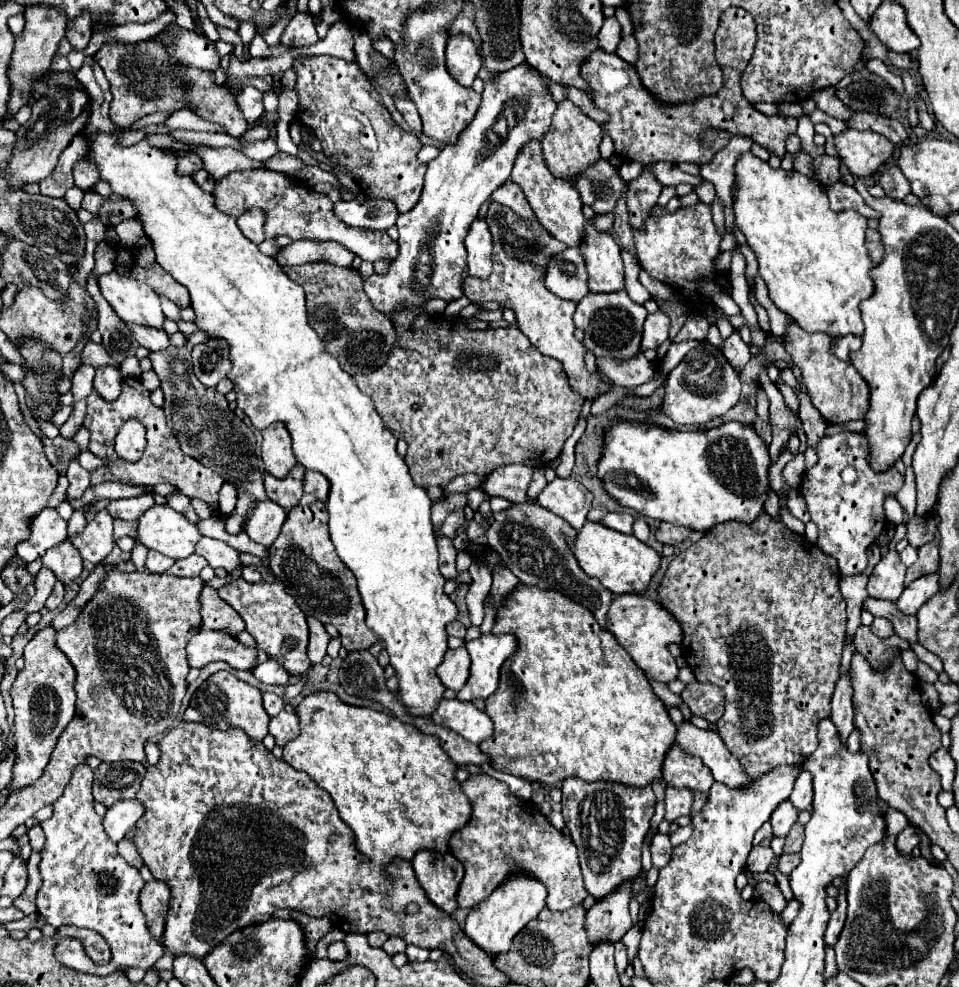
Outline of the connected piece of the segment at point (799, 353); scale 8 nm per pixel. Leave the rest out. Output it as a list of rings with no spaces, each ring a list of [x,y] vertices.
[[[788,318],[788,328],[784,334],[784,348],[790,354],[792,362],[802,372],[802,382],[812,398],[812,404],[824,416],[826,422],[842,424],[848,420],[862,420],[864,412],[868,412],[868,384],[852,364],[840,362],[830,354],[832,338],[824,332],[804,332],[792,318]]]

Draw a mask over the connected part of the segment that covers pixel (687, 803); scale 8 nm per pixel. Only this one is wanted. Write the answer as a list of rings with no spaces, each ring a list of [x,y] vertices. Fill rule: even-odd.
[[[666,786],[666,792],[664,792],[666,816],[664,816],[664,820],[674,822],[680,816],[690,816],[690,808],[692,808],[692,792],[690,790],[676,790],[672,786]]]

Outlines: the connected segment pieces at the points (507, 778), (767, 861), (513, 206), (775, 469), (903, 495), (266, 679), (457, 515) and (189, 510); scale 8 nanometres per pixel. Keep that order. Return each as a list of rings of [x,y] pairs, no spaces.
[[[483,763],[480,768],[484,773],[496,778],[497,780],[500,780],[501,782],[508,784],[508,786],[510,786],[510,791],[514,795],[525,800],[529,800],[531,798],[532,786],[528,780],[518,778],[516,776],[512,776],[500,771],[498,772],[494,769],[489,769],[490,766],[487,763]]]
[[[754,846],[750,856],[748,856],[748,870],[750,872],[768,872],[768,868],[776,862],[776,854],[772,852],[772,848],[764,848],[764,846]]]
[[[508,180],[504,186],[500,186],[500,188],[490,196],[490,200],[482,204],[478,213],[479,218],[483,219],[485,217],[490,202],[500,202],[500,204],[508,206],[510,210],[516,212],[516,216],[520,216],[520,218],[524,218],[524,220],[536,220],[536,214],[532,212],[528,200],[524,198],[524,192],[522,192],[520,186],[514,184],[512,180]]]
[[[786,450],[778,459],[776,464],[772,465],[769,469],[769,482],[770,488],[773,489],[777,494],[780,494],[785,489],[785,481],[782,476],[782,470],[785,465],[794,459],[794,456],[789,450]]]
[[[911,466],[906,468],[904,476],[904,486],[896,494],[896,499],[905,509],[910,521],[915,515],[917,503],[915,474]]]
[[[272,658],[266,660],[266,662],[262,662],[262,664],[258,664],[256,670],[252,670],[252,674],[254,674],[260,682],[264,682],[264,684],[282,684],[282,686],[286,686],[288,680],[290,680],[288,672],[284,672],[284,670],[276,664],[276,660],[272,660]]]
[[[456,510],[456,512],[452,512],[446,520],[444,520],[444,536],[448,536],[448,538],[454,538],[454,532],[462,526],[462,522],[464,522],[464,510]]]
[[[174,492],[172,496],[166,496],[166,502],[176,510],[176,512],[182,512],[190,522],[198,522],[198,516],[196,516],[196,512],[194,512],[194,508],[192,508],[192,504],[190,504],[190,498],[186,498],[184,494],[180,494],[180,492]]]

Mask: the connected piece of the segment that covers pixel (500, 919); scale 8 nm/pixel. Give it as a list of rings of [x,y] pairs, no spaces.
[[[514,872],[512,876],[508,876],[508,882],[500,884],[484,902],[480,902],[476,908],[470,910],[464,924],[464,932],[476,946],[480,946],[490,956],[508,952],[512,938],[532,918],[538,916],[538,912],[546,906],[546,898],[548,890],[544,888],[544,884],[540,884],[534,876],[528,876],[528,872]]]

